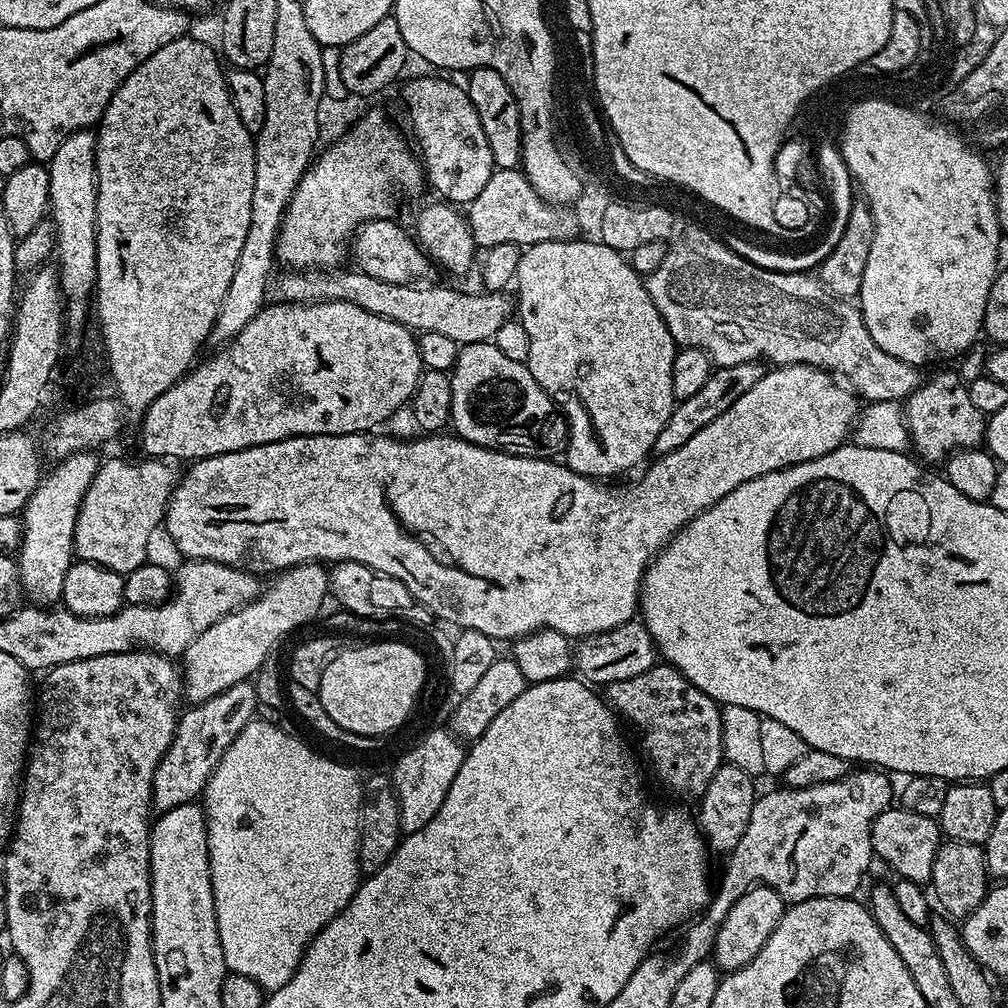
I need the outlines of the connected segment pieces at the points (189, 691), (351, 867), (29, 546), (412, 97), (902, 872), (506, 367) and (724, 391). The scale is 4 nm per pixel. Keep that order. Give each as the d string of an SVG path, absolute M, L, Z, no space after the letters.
M323 563L299 564L297 568L289 568L277 575L272 585L265 587L256 599L251 600L245 608L237 608L235 612L226 614L214 626L210 626L190 642L182 657L182 696L189 705L206 702L215 695L222 694L236 683L251 681L260 667L273 655L276 643L283 636L291 634L295 628L303 626L307 620L321 615L320 607L330 596L328 587L329 569Z
M253 718L222 754L202 793L204 816L208 819L208 849L210 850L210 874L214 910L218 918L218 934L222 942L224 966L228 972L237 972L265 990L275 990L286 986L298 970L309 942L330 923L354 898L356 889L362 883L358 846L360 845L360 798L362 795L361 777L356 777L352 768L307 748L296 736L283 732L268 720Z
M89 450L75 452L55 465L53 472L41 475L40 484L30 494L22 509L22 531L20 546L15 557L20 568L20 584L24 595L33 605L56 606L61 603L62 582L66 582L66 570L74 562L72 539L80 503L96 474L97 453Z
M420 76L417 80L410 81L401 90L400 96L408 111L408 124L412 127L410 136L418 149L430 188L432 184L433 190L440 195L437 197L453 206L471 204L486 187L486 182L490 182L496 163L490 154L490 142L486 142L486 134L482 131L482 122L478 122L478 110L474 110L474 102L470 102L467 91L461 85L459 88L458 85L451 84L448 80L439 80L436 76Z
M899 806L886 809L872 827L872 850L884 864L889 864L901 880L909 880L924 886L931 878L931 866L934 865L936 852L942 843L940 825L926 814L914 814Z
M496 342L466 344L461 347L450 375L450 424L455 435L483 448L535 449L532 447L536 439L548 428L554 405L523 359L507 356Z
M759 360L738 362L738 366L716 368L691 398L679 401L673 408L670 418L666 418L666 426L662 426L654 442L652 452L657 457L662 457L678 450L678 446L686 446L686 442L690 442L690 438L694 438L694 434L698 434L702 426L710 426L710 422L714 422L718 414L726 414L726 410L730 410L730 406L734 406L734 402L738 402L738 398L742 398L746 390L752 389L757 382L762 382L765 371L765 365Z

